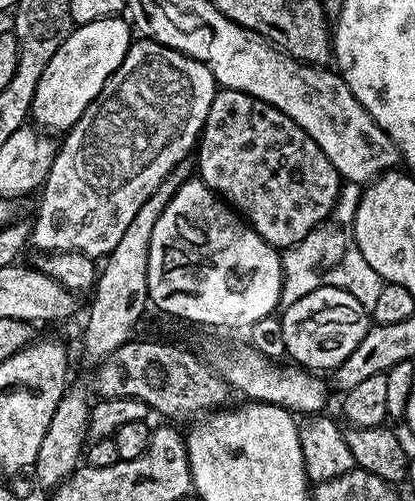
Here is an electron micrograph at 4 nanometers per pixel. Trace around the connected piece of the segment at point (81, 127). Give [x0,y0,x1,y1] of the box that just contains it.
[32,39,215,257]

